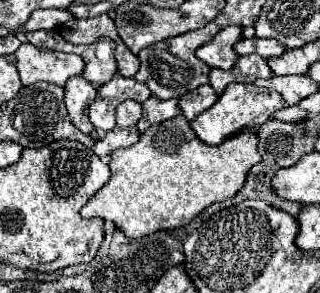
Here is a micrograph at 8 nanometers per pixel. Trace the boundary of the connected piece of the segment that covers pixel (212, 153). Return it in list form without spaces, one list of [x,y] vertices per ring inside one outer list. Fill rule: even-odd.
[[[180,114],[178,118],[166,120],[158,126],[150,126],[140,134],[140,140],[130,148],[114,150],[110,160],[112,178],[98,190],[80,210],[82,218],[102,218],[114,222],[128,238],[140,238],[148,236],[156,230],[174,230],[188,224],[194,216],[198,216],[204,208],[208,208],[214,202],[222,202],[230,196],[236,196],[246,180],[248,170],[260,162],[258,154],[258,138],[254,132],[244,130],[236,136],[226,138],[226,142],[218,146],[208,146],[202,140],[196,138],[194,130],[186,122],[186,118]]]

